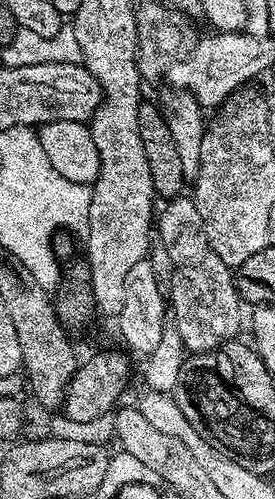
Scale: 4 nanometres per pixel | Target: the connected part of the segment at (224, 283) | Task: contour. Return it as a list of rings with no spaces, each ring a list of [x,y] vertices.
[[[206,253],[197,263],[174,270],[173,280],[167,283],[167,299],[171,304],[171,323],[177,328],[186,352],[214,351],[225,343],[232,343],[241,331],[241,306],[243,300],[237,290],[234,272],[219,257]]]

